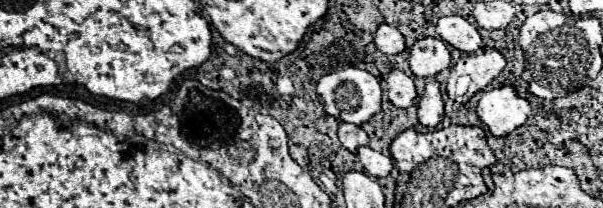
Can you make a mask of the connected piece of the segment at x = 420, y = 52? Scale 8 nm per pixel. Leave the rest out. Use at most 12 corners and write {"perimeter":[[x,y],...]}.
{"perimeter":[[419,38],[409,52],[415,76],[435,76],[451,62],[441,38]]}

